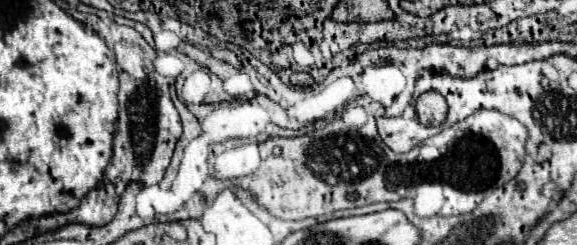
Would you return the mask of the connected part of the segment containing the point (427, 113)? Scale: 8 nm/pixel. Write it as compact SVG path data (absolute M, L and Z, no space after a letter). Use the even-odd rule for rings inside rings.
M423 92L415 102L417 118L425 126L439 126L445 122L447 116L447 102L439 92Z

